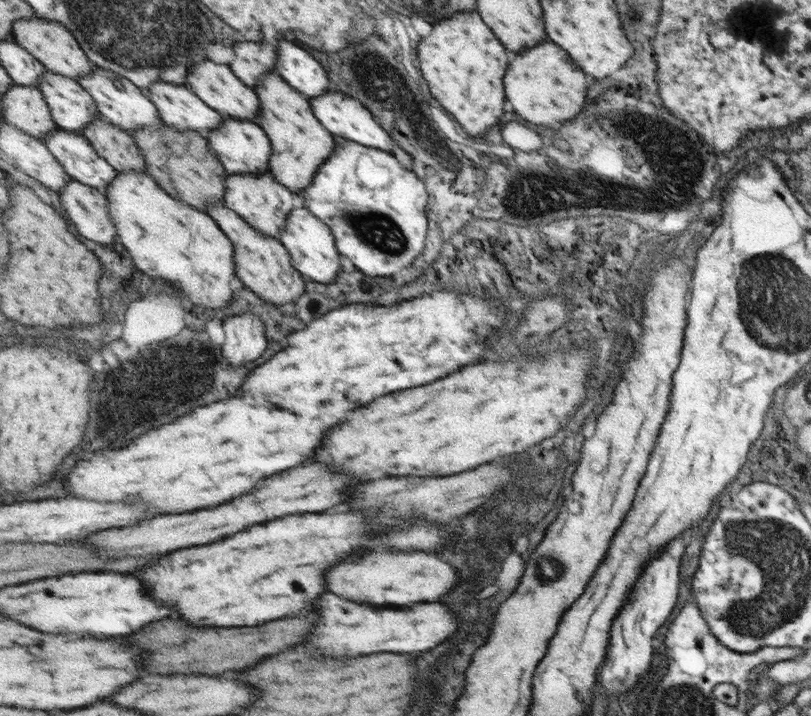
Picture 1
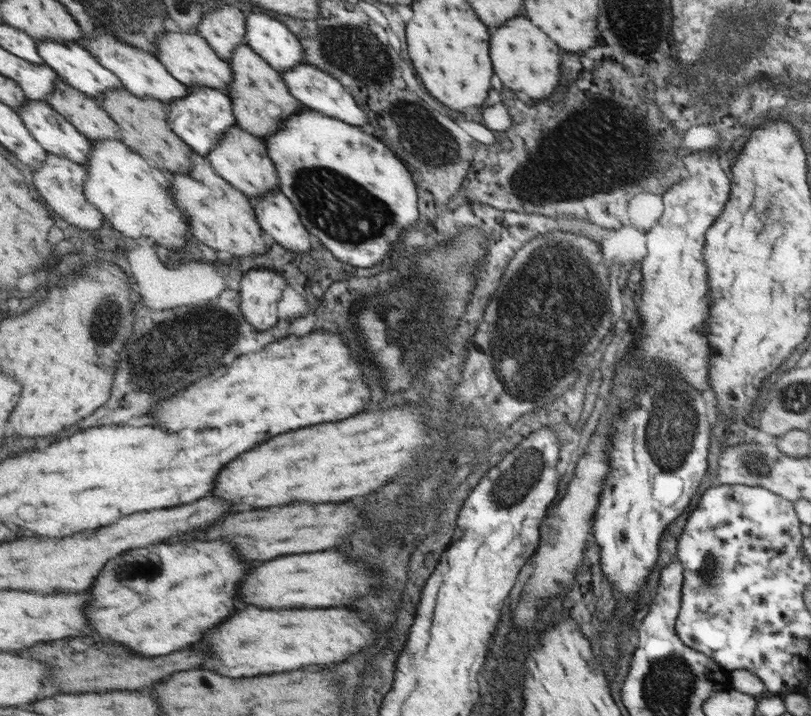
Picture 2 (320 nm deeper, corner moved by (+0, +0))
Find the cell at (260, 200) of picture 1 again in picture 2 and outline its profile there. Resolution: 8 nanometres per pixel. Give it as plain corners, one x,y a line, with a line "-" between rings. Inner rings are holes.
233,125
228,133
216,144
216,148
208,154
208,159
226,181
229,181
237,190
243,191
253,204
259,202
267,193
276,193
281,190
280,177
276,164
268,153
268,147
259,137

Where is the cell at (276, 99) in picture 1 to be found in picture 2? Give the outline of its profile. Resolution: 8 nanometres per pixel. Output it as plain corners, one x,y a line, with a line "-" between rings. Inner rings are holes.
247,43
237,46
230,64
233,69
233,80
232,89
228,95
233,101
237,125
242,129
259,137
263,142
267,142
269,137
284,129
289,117
303,112
304,105
293,96
282,73
273,68

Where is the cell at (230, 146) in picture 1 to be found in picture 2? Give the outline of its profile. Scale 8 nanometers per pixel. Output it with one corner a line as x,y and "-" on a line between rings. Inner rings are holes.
189,87
191,93
180,100
170,102
168,118
171,127
192,146
195,152
200,155
208,155
216,148
216,144
232,129
233,125
238,124
235,110
233,110
232,98
224,91
209,87

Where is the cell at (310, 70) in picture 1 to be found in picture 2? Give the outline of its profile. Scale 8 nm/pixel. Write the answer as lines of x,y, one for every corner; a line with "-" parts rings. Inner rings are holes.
251,12
246,43
281,73
295,68
305,58
299,39
283,22

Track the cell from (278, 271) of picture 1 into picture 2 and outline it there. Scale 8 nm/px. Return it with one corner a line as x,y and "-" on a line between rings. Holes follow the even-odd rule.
195,152
193,154
194,166
191,173
171,173
172,177
172,197
179,203
180,209
184,210
184,214
188,215
188,223
193,228
192,233
199,242
203,242
208,247
211,246
217,254
225,256
229,254
231,256
241,257
259,257
261,254
268,253
268,245
264,239
264,231
260,225
260,221
256,215
255,205
253,200
249,198
243,191
237,190
235,186
229,181
226,181
217,171
214,170
212,163
208,159
208,155
200,155

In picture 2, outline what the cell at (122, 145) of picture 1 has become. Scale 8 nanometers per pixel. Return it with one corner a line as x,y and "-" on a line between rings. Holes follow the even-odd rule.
59,76
56,89
47,100
71,124
93,141
119,139
120,126
116,119
104,109
101,100
93,98

